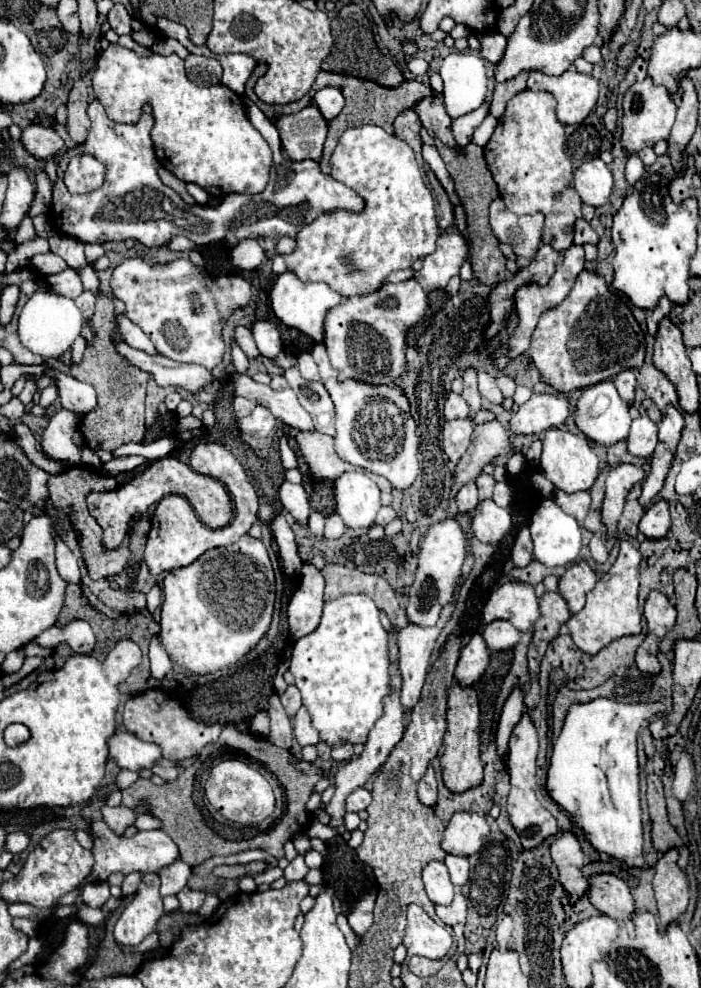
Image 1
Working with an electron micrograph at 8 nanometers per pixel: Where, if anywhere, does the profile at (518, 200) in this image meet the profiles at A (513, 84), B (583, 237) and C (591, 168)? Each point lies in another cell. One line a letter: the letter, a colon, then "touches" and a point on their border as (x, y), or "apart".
A: touches (510, 99)
B: touches (573, 229)
C: touches (575, 188)

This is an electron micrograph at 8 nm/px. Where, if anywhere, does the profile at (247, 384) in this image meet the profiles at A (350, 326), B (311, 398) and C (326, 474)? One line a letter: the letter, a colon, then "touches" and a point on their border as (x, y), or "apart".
A: apart
B: touches (303, 406)
C: touches (304, 431)

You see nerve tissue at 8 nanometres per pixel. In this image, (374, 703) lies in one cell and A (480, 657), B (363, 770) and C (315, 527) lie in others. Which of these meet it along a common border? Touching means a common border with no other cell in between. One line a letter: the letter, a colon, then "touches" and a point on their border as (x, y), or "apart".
A: apart
B: touches (389, 685)
C: apart

